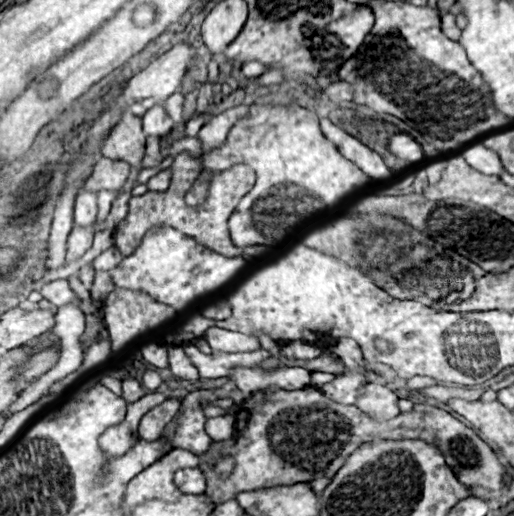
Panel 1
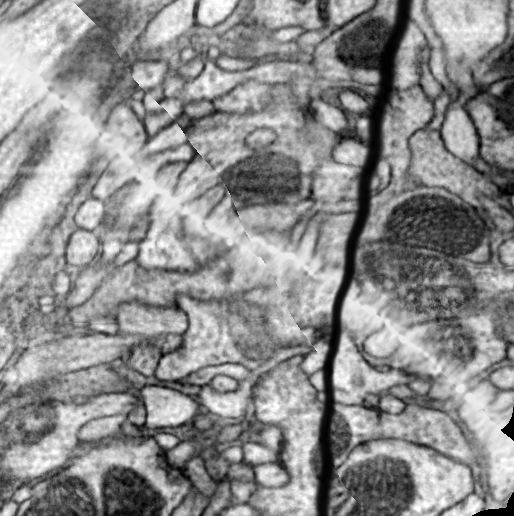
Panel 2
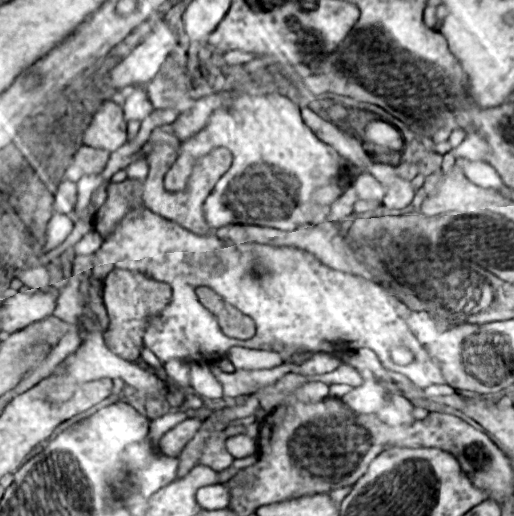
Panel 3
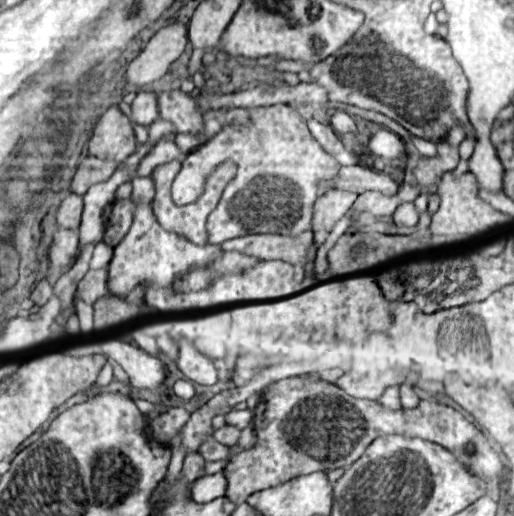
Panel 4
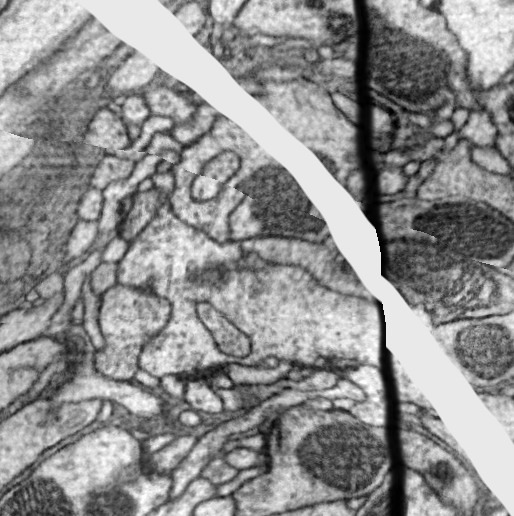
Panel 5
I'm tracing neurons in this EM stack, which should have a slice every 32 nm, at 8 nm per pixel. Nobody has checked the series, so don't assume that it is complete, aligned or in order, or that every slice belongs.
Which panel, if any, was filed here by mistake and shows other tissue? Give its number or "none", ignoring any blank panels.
none

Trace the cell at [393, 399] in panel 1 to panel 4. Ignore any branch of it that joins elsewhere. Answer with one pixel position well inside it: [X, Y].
[391, 399]

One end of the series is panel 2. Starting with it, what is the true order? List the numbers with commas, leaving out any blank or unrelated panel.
2, 4, 5, 3, 1

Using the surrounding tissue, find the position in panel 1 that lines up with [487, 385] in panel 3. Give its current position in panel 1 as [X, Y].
[471, 377]

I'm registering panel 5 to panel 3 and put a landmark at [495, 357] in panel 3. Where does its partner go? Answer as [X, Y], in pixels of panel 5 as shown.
[492, 350]

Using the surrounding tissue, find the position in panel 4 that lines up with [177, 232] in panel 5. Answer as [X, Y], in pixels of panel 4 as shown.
[159, 238]

